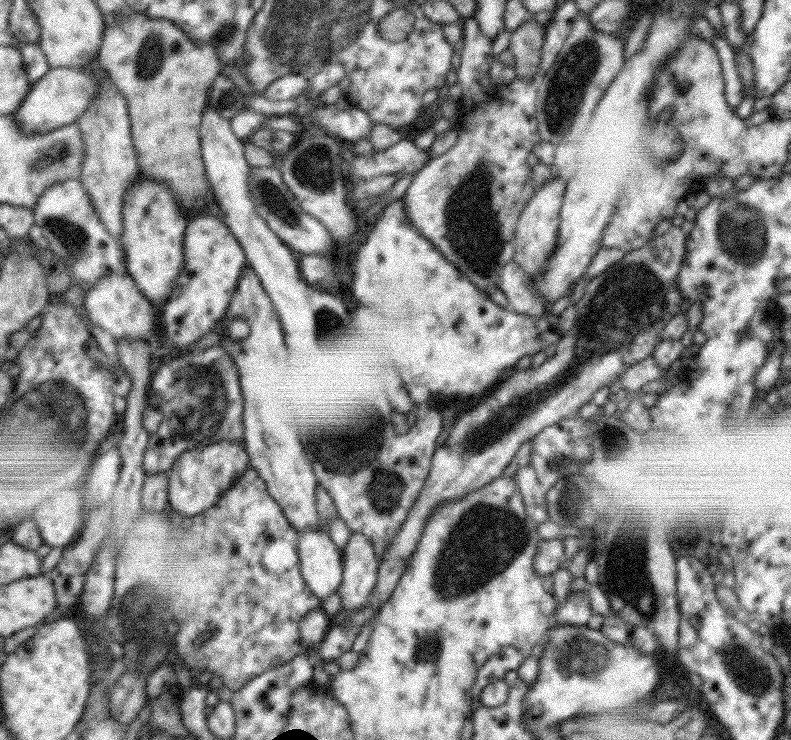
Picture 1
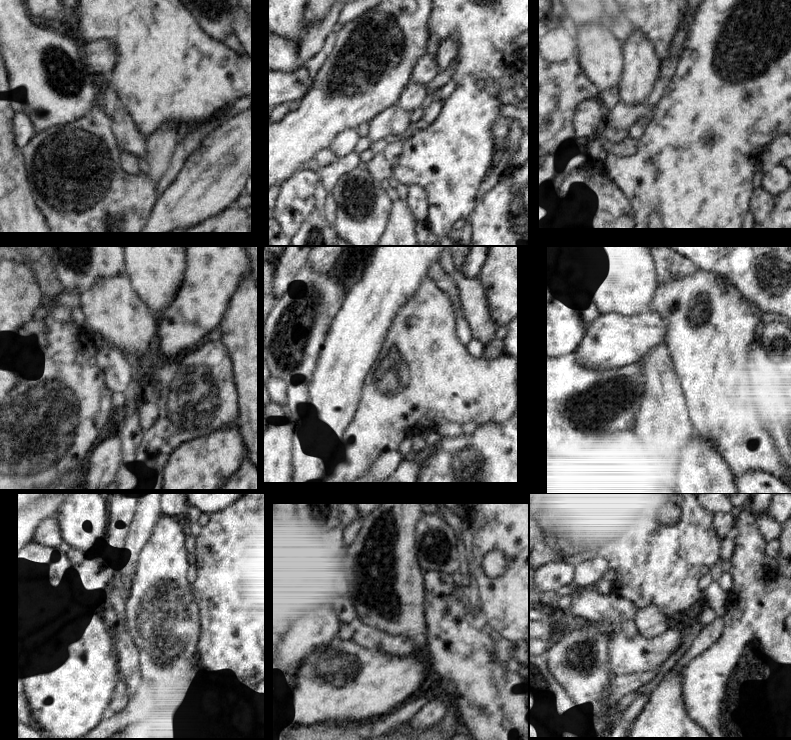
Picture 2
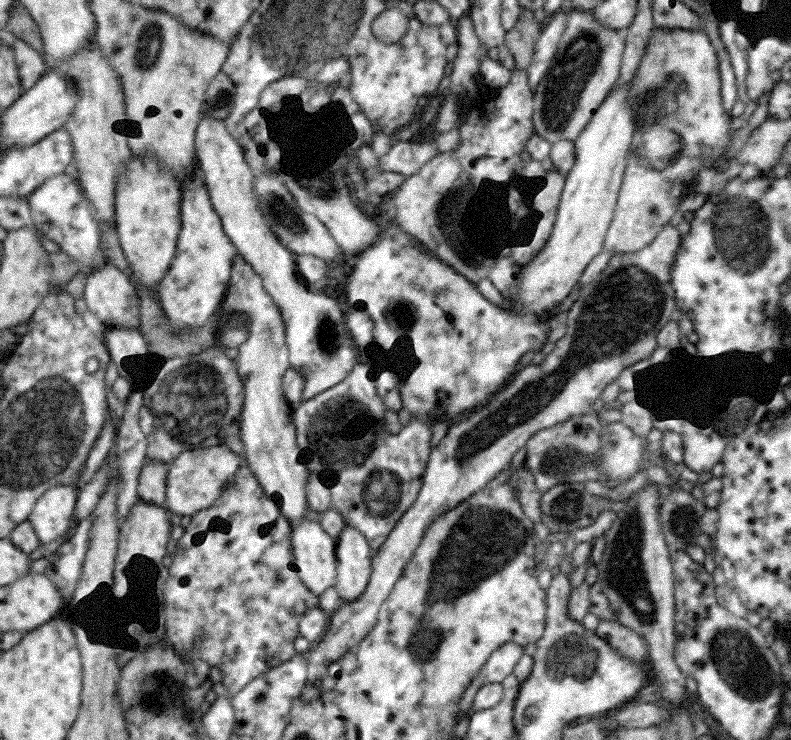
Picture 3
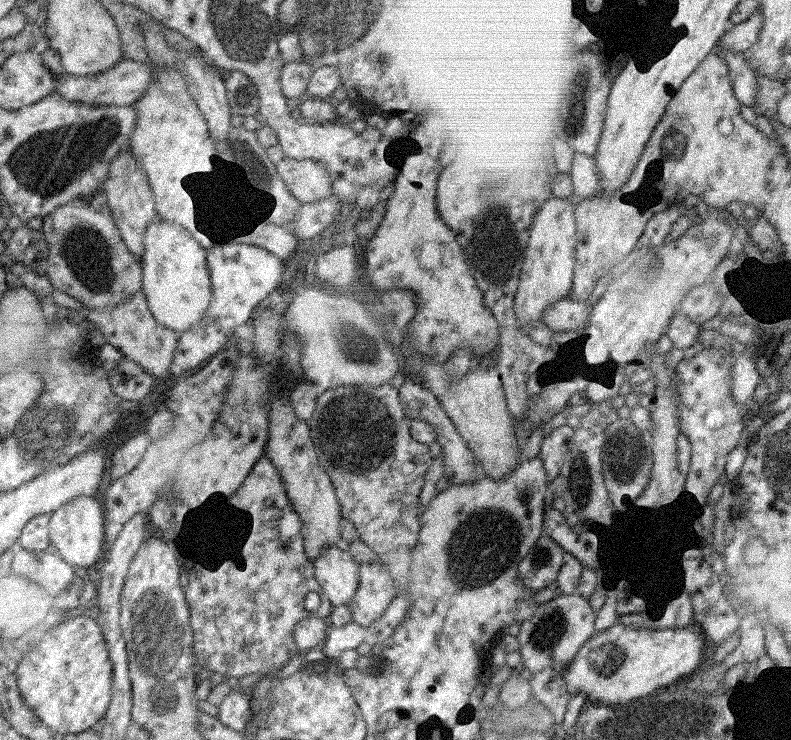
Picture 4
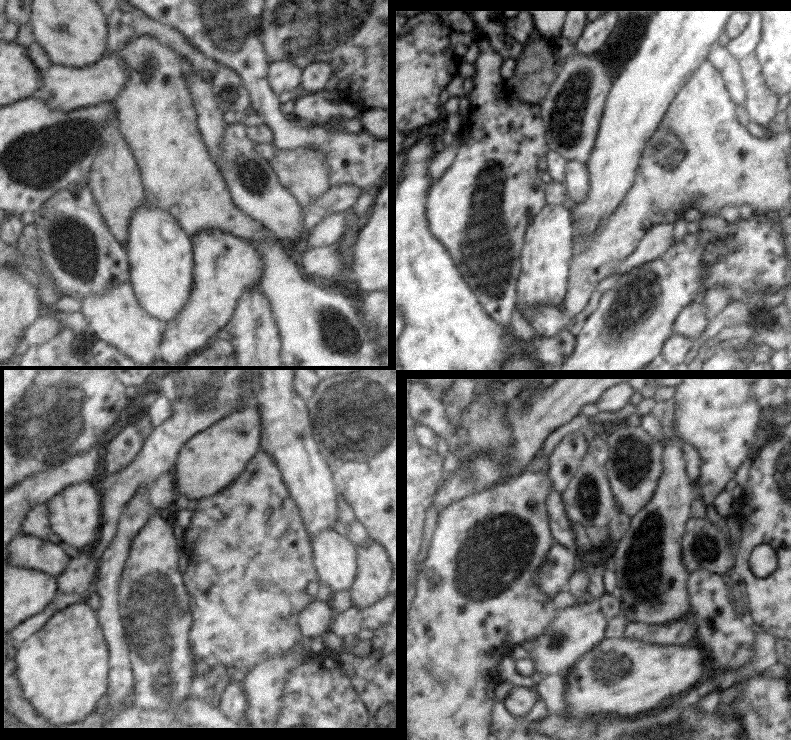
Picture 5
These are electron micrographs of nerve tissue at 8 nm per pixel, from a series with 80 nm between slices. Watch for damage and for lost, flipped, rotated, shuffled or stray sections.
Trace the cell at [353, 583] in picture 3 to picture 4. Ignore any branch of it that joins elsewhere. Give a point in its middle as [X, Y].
[377, 589]

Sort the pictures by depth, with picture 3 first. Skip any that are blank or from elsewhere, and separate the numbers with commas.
3, 1, 2, 5, 4

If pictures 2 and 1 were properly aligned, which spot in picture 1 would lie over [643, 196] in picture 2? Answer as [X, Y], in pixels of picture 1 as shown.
[368, 708]

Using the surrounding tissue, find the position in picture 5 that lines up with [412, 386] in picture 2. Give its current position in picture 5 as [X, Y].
[685, 162]

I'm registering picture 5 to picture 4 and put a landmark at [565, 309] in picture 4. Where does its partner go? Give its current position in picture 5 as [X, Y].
[564, 320]

